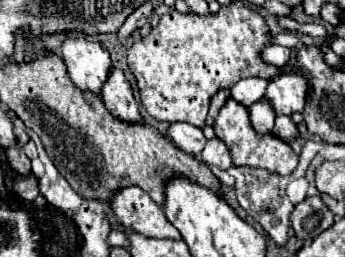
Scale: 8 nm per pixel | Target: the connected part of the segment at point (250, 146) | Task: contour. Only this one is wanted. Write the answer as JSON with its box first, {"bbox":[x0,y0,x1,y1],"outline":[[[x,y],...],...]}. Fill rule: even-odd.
{"bbox":[215,98,297,176],"outline":[[[229,98],[225,102],[225,106],[221,108],[221,112],[219,112],[217,120],[215,120],[215,136],[227,144],[235,166],[265,168],[269,172],[283,174],[283,176],[291,174],[295,170],[295,166],[297,166],[297,154],[289,148],[289,144],[285,144],[283,140],[279,140],[273,134],[267,134],[267,136],[257,134],[253,130],[251,122],[249,122],[249,110],[243,104],[235,102],[233,98]]]}

